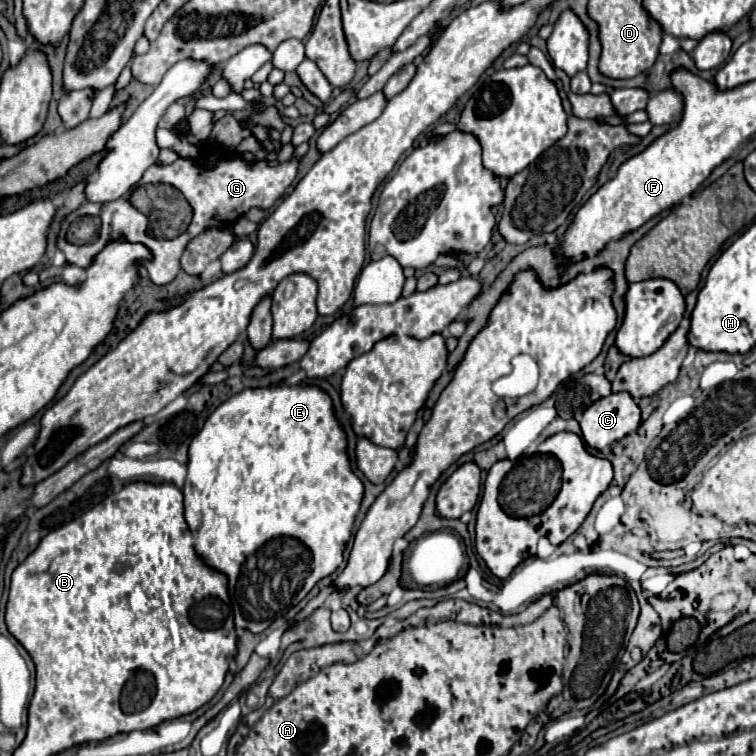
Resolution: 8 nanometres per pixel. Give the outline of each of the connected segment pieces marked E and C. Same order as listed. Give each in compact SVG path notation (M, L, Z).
M248 388L228 398L194 436L186 468L184 518L194 538L196 556L228 578L236 630L264 632L270 622L296 606L318 580L330 576L342 564L364 486L350 470L346 434L334 416L330 396L320 388Z
M628 392L610 394L588 406L580 420L586 446L604 450L640 426L640 408Z

